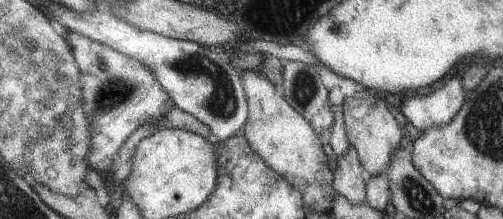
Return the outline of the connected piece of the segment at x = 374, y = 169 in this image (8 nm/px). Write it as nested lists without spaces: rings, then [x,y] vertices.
[[[374,93],[366,97],[345,99],[342,108],[345,113],[345,131],[349,145],[356,149],[362,167],[371,175],[385,174],[395,149],[403,144],[401,137],[409,130],[402,121],[394,117],[389,105],[382,102]]]

